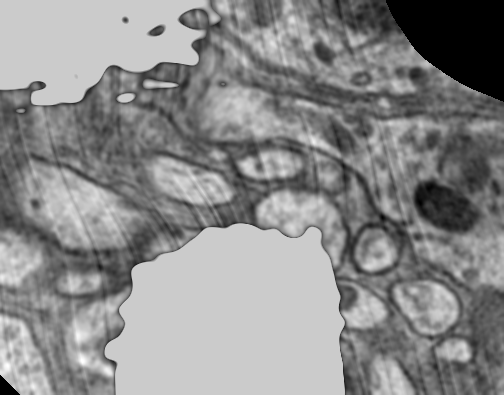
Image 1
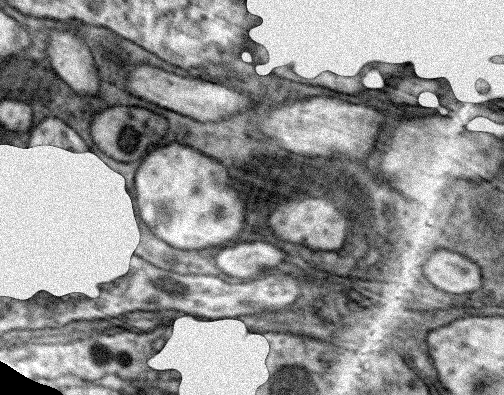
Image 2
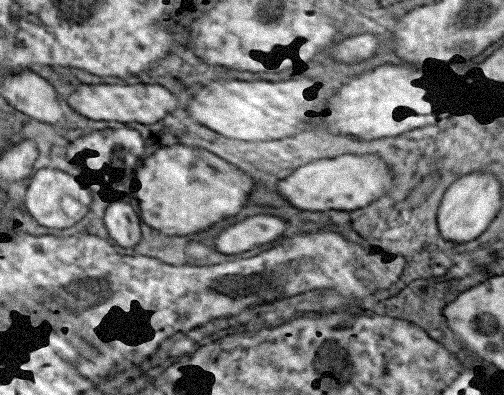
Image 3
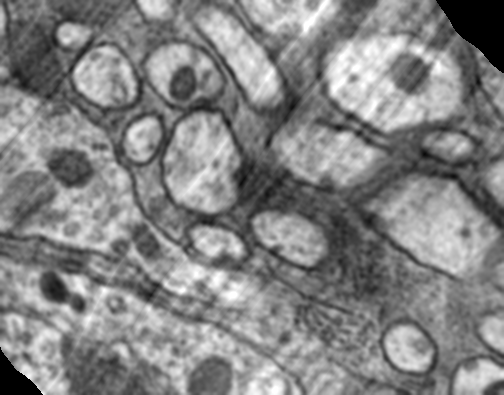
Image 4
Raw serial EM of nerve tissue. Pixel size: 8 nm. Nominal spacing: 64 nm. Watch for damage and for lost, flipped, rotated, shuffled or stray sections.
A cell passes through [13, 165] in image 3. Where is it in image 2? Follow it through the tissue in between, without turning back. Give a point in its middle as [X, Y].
[16, 116]

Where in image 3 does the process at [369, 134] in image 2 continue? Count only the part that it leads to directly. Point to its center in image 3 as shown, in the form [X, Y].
[239, 108]

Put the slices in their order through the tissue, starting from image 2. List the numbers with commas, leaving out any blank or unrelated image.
2, 4, 1, 3

